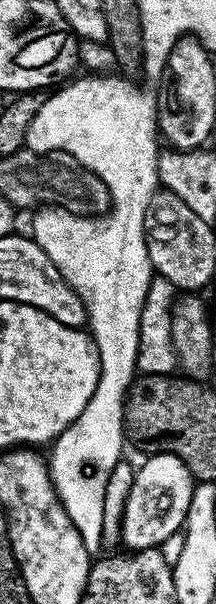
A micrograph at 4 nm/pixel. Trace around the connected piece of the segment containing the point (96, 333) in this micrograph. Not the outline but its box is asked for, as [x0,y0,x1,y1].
[25,76,159,548]

